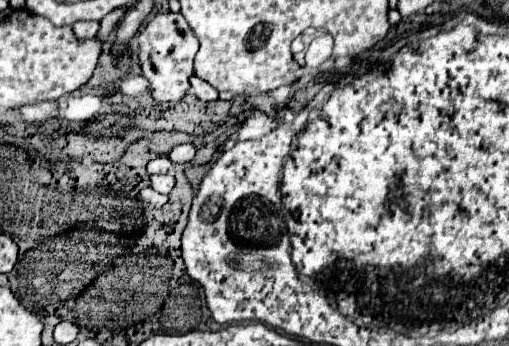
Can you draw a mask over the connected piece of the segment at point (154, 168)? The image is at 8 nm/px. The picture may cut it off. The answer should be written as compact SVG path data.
M160 156L160 158L152 160L152 162L146 166L148 174L166 174L168 168L170 168L170 160L168 160L168 156Z

